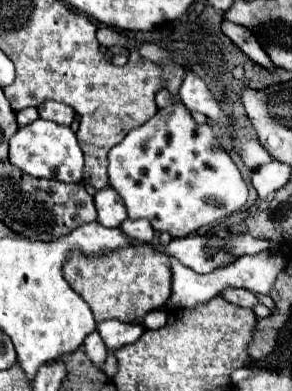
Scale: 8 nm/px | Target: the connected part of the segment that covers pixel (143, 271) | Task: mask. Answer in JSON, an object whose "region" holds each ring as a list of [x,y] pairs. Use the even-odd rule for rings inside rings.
{"region":[[[137,243],[127,249],[115,249],[115,253],[101,253],[99,257],[83,257],[75,249],[63,267],[63,277],[93,309],[97,323],[107,319],[135,323],[149,311],[163,307],[171,295],[169,255],[153,243]]]}

